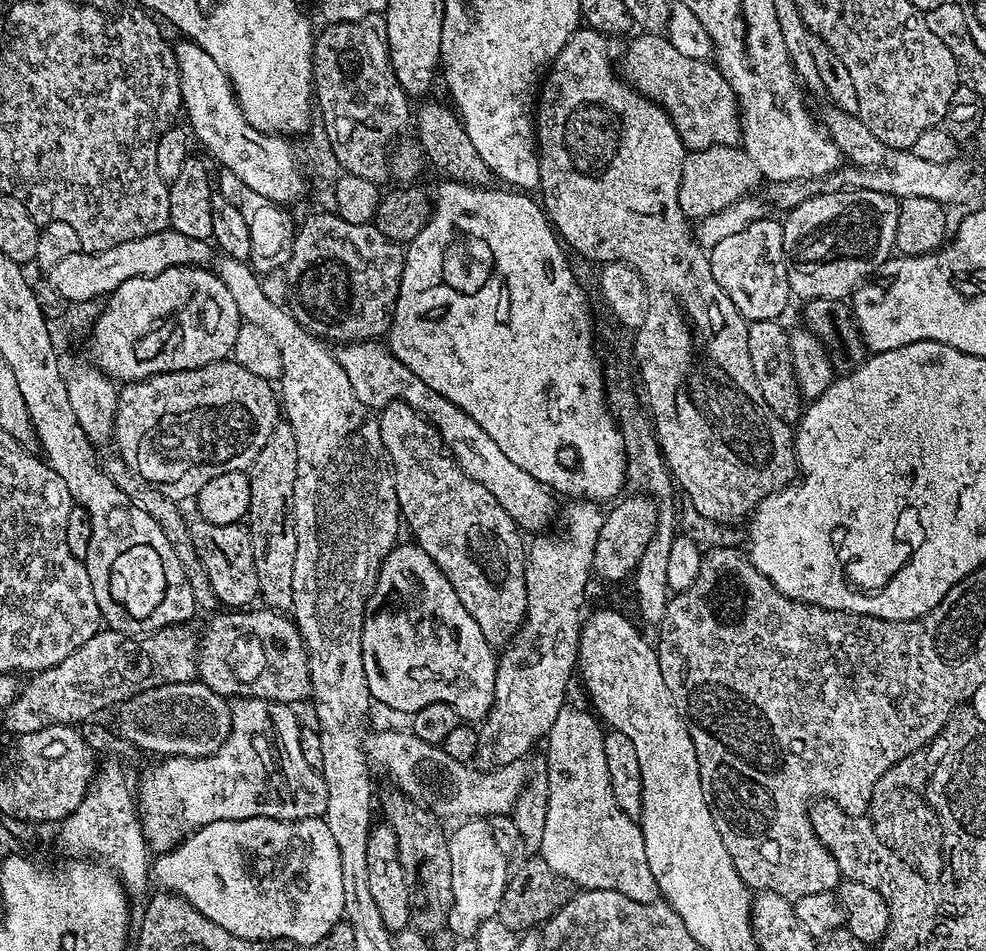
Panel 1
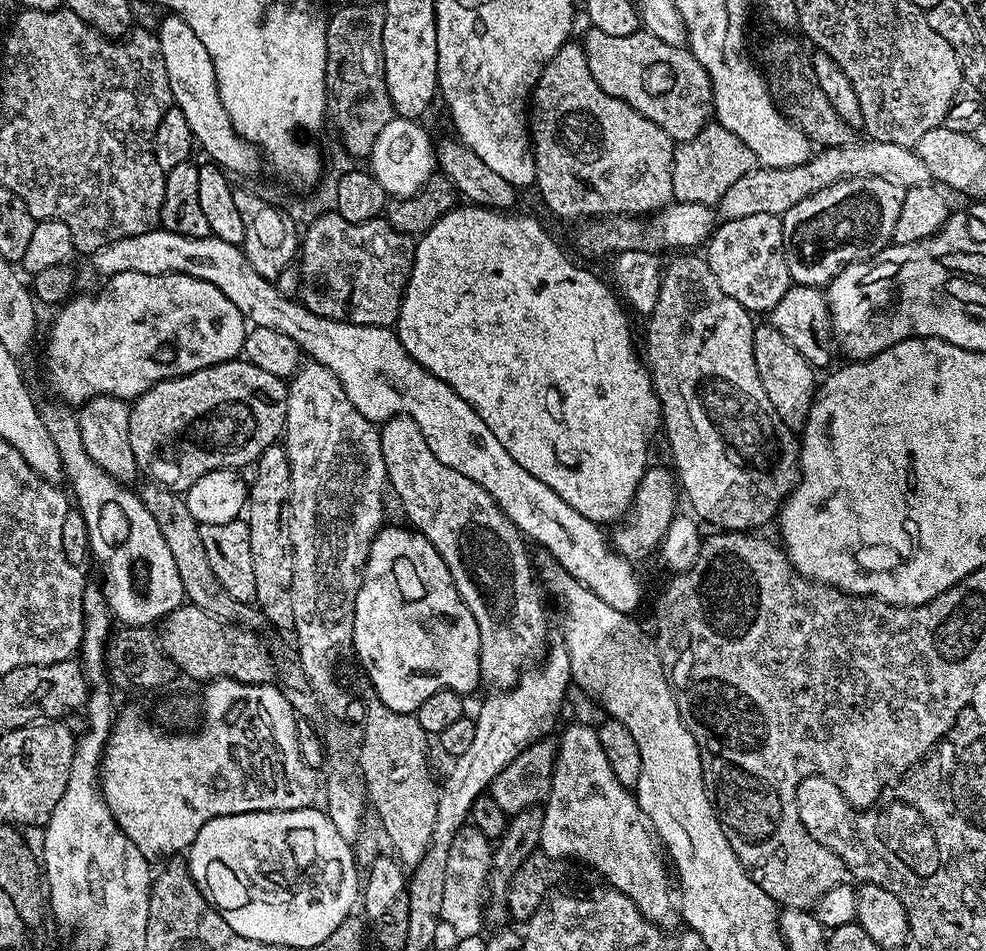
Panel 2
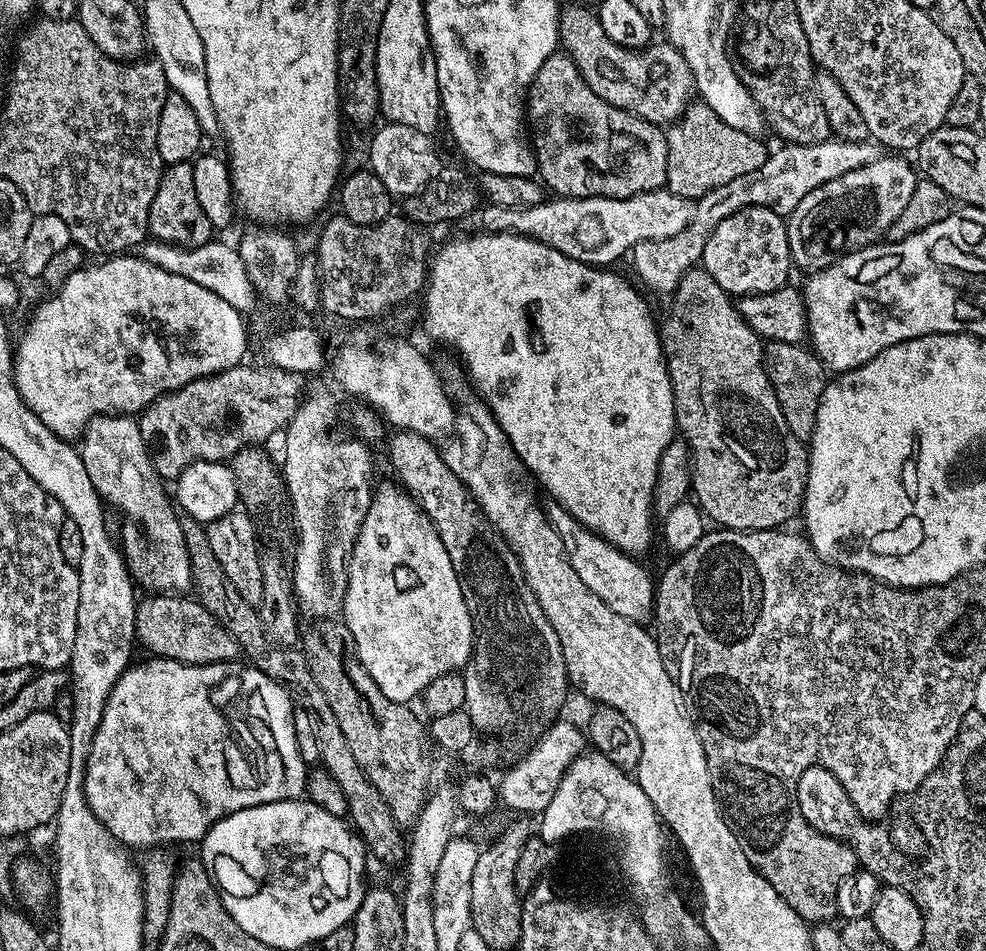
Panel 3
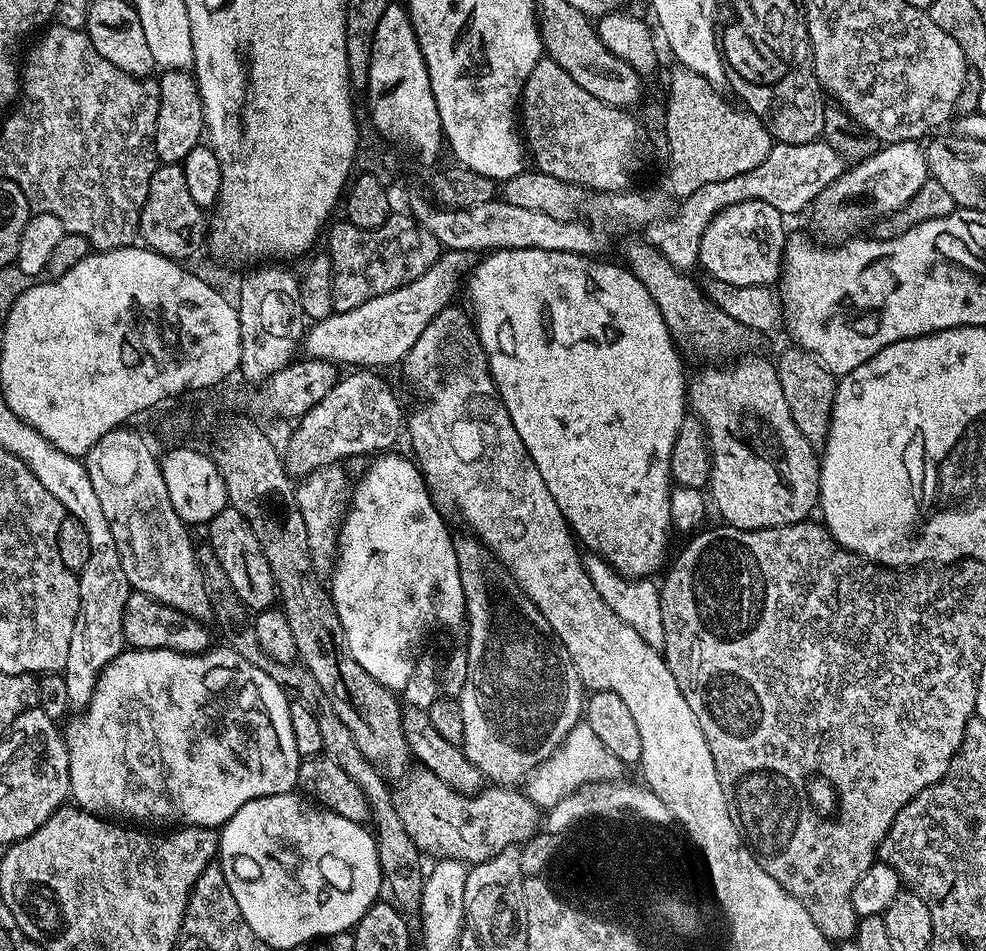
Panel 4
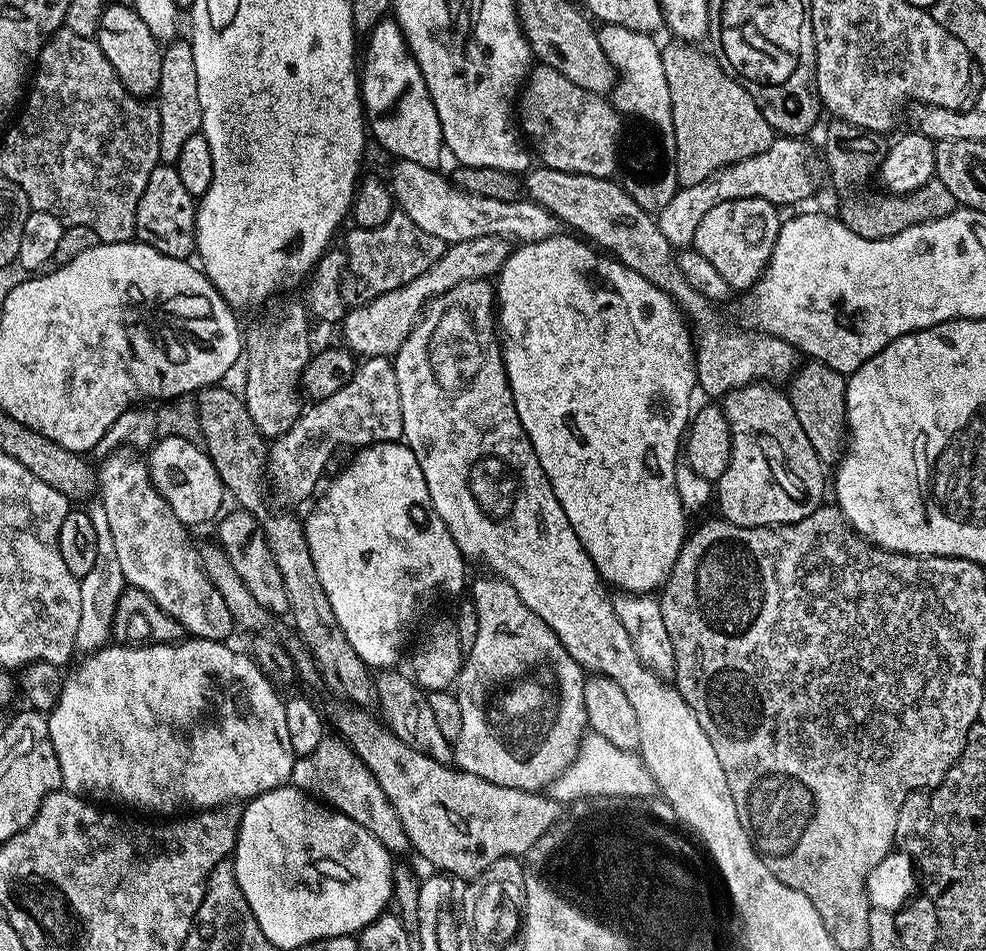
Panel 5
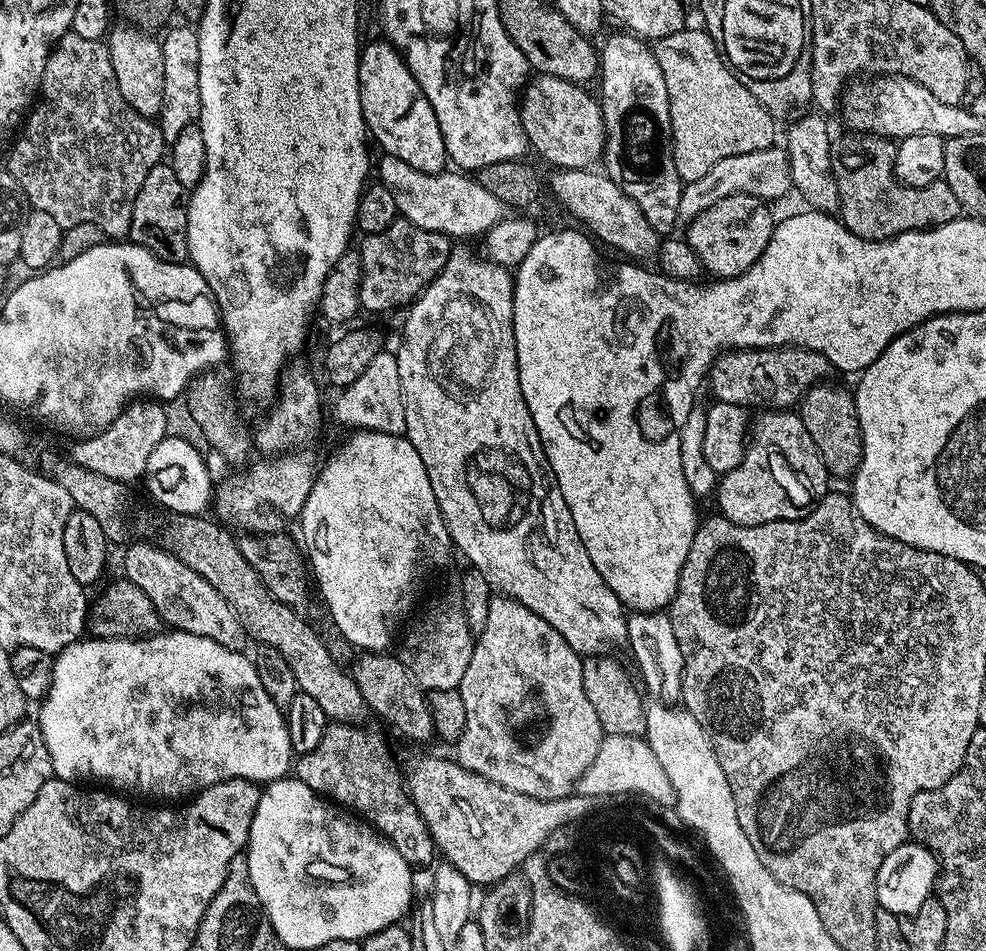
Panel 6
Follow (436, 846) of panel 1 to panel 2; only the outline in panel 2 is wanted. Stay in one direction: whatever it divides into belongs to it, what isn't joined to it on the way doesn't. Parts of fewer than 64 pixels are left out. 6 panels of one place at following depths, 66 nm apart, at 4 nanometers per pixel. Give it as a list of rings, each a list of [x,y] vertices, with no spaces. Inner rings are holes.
[[[372,702],[362,719],[358,763],[366,800],[371,811],[373,808],[380,815],[384,836],[392,843],[391,851],[405,870],[414,869],[422,862],[438,814],[438,784],[432,781],[428,769],[428,743],[428,732],[418,726],[415,715],[407,712],[389,712],[385,704]]]

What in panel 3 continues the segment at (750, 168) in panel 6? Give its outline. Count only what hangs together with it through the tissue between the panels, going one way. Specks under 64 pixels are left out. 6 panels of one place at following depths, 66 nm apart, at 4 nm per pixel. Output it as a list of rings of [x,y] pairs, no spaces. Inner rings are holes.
[[[829,138],[821,143],[786,144],[782,147],[784,148],[769,153],[766,162],[758,170],[742,174],[726,185],[716,187],[706,195],[700,196],[693,205],[690,223],[681,233],[671,238],[646,239],[636,243],[629,253],[628,262],[631,262],[635,274],[641,281],[638,282],[645,289],[648,287],[654,292],[669,295],[675,291],[681,277],[703,261],[706,242],[709,241],[715,226],[722,222],[722,218],[754,205],[762,205],[780,215],[789,216],[811,190],[841,177],[842,174],[850,174],[850,170],[858,170],[870,162],[879,160],[882,155],[881,145],[864,138]]]

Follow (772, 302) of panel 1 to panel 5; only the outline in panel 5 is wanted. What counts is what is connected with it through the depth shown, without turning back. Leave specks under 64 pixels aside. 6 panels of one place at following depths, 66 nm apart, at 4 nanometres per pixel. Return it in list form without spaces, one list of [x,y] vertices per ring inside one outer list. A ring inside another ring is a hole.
[[[738,198],[736,201],[720,202],[707,211],[706,216],[699,223],[694,233],[693,245],[702,254],[702,258],[707,258],[710,266],[730,282],[733,290],[747,290],[755,284],[756,280],[766,270],[770,262],[770,254],[774,254],[774,246],[778,242],[778,234],[782,223],[782,216],[778,208],[762,198]]]

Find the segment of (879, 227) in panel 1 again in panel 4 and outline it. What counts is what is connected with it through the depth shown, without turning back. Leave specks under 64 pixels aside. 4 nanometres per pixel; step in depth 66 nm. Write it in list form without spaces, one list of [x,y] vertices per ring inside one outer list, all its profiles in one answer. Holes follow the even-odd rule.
[[[907,140],[883,145],[874,155],[853,163],[818,194],[810,205],[811,235],[821,236],[816,238],[824,242],[832,242],[849,234],[863,233],[860,231],[864,227],[865,231],[884,216],[906,206],[906,202],[910,202],[914,194],[918,194],[918,190],[929,178],[928,153],[921,141]]]

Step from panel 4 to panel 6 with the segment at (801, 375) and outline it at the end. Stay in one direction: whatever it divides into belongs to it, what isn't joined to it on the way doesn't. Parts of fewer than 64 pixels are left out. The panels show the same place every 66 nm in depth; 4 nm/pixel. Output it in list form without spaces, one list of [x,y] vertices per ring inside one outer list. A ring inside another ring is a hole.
[[[833,382],[816,384],[800,400],[798,414],[802,418],[802,426],[814,438],[814,446],[826,466],[829,477],[851,477],[860,465],[862,458],[862,434],[856,413],[856,398],[851,391],[839,388]]]

